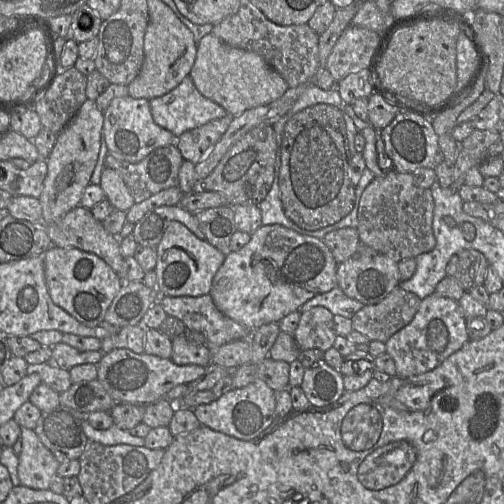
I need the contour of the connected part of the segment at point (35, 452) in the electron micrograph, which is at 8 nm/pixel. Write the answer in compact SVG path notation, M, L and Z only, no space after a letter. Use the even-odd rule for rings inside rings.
M21 428L21 452L18 456L18 478L22 486L48 490L60 463L40 441L34 430Z

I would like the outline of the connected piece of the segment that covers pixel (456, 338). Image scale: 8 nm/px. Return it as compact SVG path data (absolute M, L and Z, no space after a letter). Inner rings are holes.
M432 293L421 300L412 321L385 343L395 362L396 376L412 377L431 371L470 340L458 301Z

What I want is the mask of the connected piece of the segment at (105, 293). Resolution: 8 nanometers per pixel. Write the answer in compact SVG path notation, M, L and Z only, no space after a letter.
M52 246L44 254L44 276L54 304L80 323L98 326L122 286L122 279L103 259L78 248Z

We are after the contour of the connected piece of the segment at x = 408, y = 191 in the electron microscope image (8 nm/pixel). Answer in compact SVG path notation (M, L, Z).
M393 169L385 176L375 176L359 200L357 230L360 242L396 262L430 252L436 245L433 212L431 189L417 186L412 173Z

